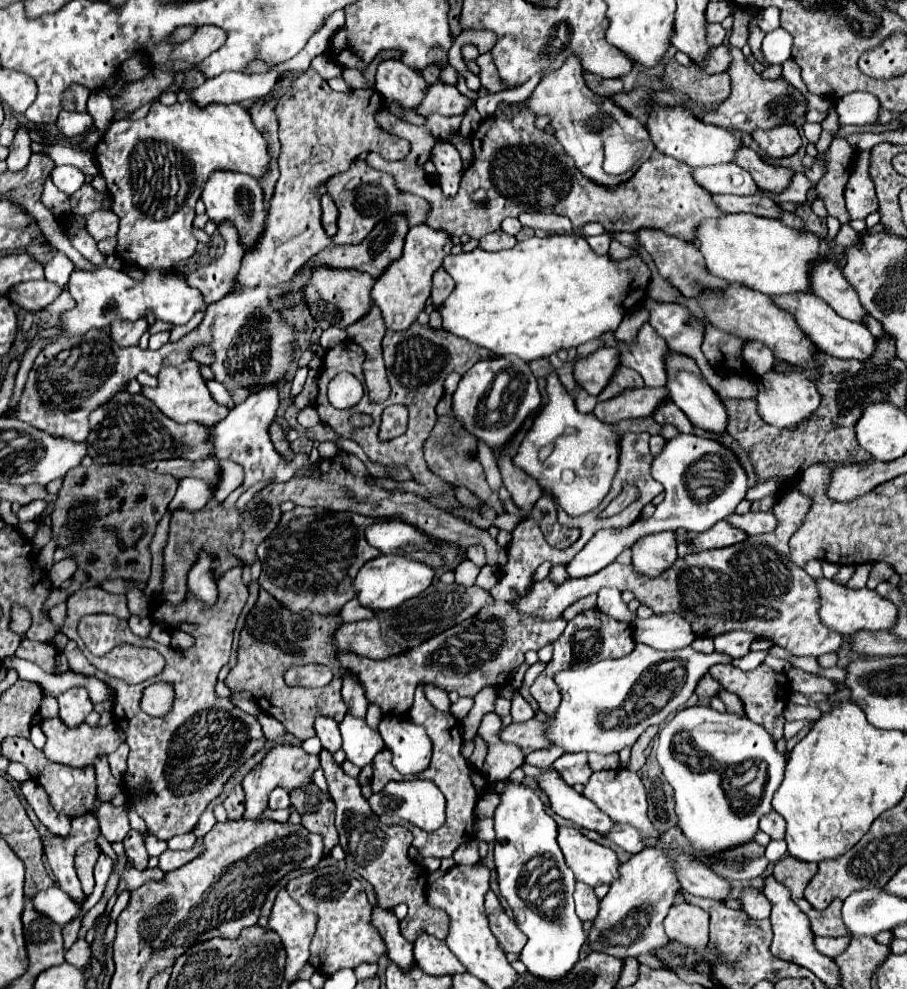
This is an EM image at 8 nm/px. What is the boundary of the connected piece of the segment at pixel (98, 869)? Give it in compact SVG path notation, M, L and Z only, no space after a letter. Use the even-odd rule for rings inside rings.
M101 853L97 859L97 865L95 865L95 889L87 897L87 901L83 903L83 913L87 913L103 897L103 891L105 891L105 885L109 881L111 871L113 871L113 861L105 853Z

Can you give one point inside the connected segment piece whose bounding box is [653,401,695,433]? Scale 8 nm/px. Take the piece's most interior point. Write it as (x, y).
(668, 414)

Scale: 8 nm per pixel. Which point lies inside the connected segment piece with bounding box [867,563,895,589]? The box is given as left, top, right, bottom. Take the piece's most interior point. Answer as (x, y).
(881, 571)

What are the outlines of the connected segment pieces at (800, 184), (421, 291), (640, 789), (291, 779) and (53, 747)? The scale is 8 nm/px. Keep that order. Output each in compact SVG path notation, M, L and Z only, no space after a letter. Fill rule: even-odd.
M795 173L795 177L793 177L791 183L793 183L793 185L789 187L789 191L783 191L781 197L777 197L777 195L771 195L771 197L773 197L777 203L783 203L783 201L805 203L805 195L807 195L807 191L809 191L811 187L815 187L815 183L811 183L803 173Z
M415 225L407 233L403 255L393 261L387 271L377 279L373 285L373 301L383 311L383 319L387 329L391 331L405 331L417 321L417 315L425 309L425 303L431 295L431 279L433 273L441 267L443 259L451 253L451 239L445 231L435 231L427 225Z
M621 769L621 771L597 771L597 773L591 775L589 783L583 787L583 795L587 799L591 799L613 821L629 823L635 829L639 829L641 833L645 833L647 835L647 847L657 843L659 833L651 825L651 821L647 819L647 795L645 795L643 781L641 781L641 777L637 773L633 773L629 769Z
M275 743L271 751L243 777L243 791L245 791L245 801L247 809L243 819L257 819L265 809L267 809L267 797L275 787L285 787L287 791L307 787L313 783L313 773L319 769L319 757L305 753L301 747L289 745L289 743Z
M41 719L41 731L47 737L47 745L45 745L45 755L47 759L61 763L61 765L69 765L69 767L85 767L85 765L93 765L95 759L99 755L109 755L113 753L123 741L125 741L125 731L121 731L117 725L107 725L107 727L89 727L87 723L81 723L81 727L67 727L61 719Z

